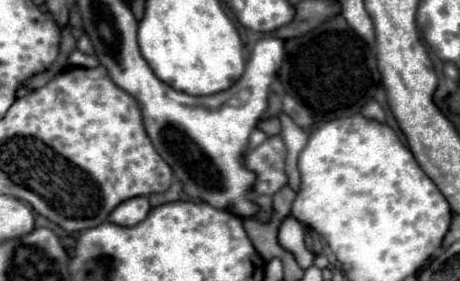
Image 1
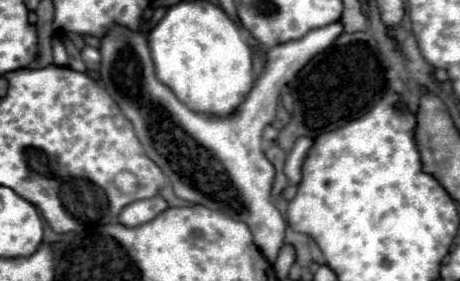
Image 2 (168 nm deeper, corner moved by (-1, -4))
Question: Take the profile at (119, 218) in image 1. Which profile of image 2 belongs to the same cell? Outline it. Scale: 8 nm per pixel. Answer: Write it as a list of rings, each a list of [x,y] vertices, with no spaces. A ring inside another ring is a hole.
[[[162,196],[146,198],[146,200],[136,200],[128,204],[122,214],[118,216],[118,222],[124,226],[140,226],[150,220],[154,220],[158,214],[162,214],[168,208],[168,202]]]

